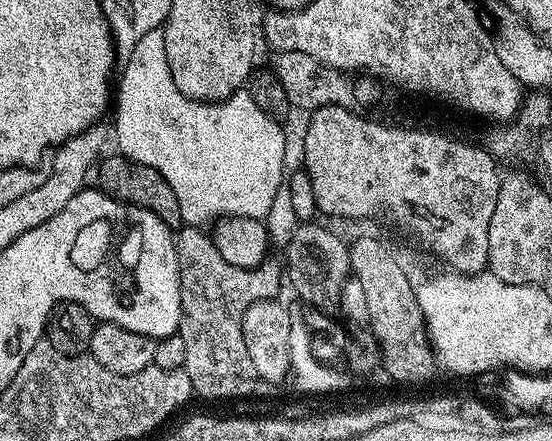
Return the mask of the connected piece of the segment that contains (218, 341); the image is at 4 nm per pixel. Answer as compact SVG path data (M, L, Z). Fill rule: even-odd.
M183 225L175 233L175 246L179 256L181 271L181 323L179 334L185 339L185 363L191 380L191 388L203 397L247 397L255 389L257 374L253 367L253 359L249 359L249 347L245 347L243 338L243 316L253 303L270 301L278 298L279 284L284 284L285 273L274 259L268 259L255 269L233 267L233 263L225 263L221 251L217 251L214 240L203 234L198 225Z

